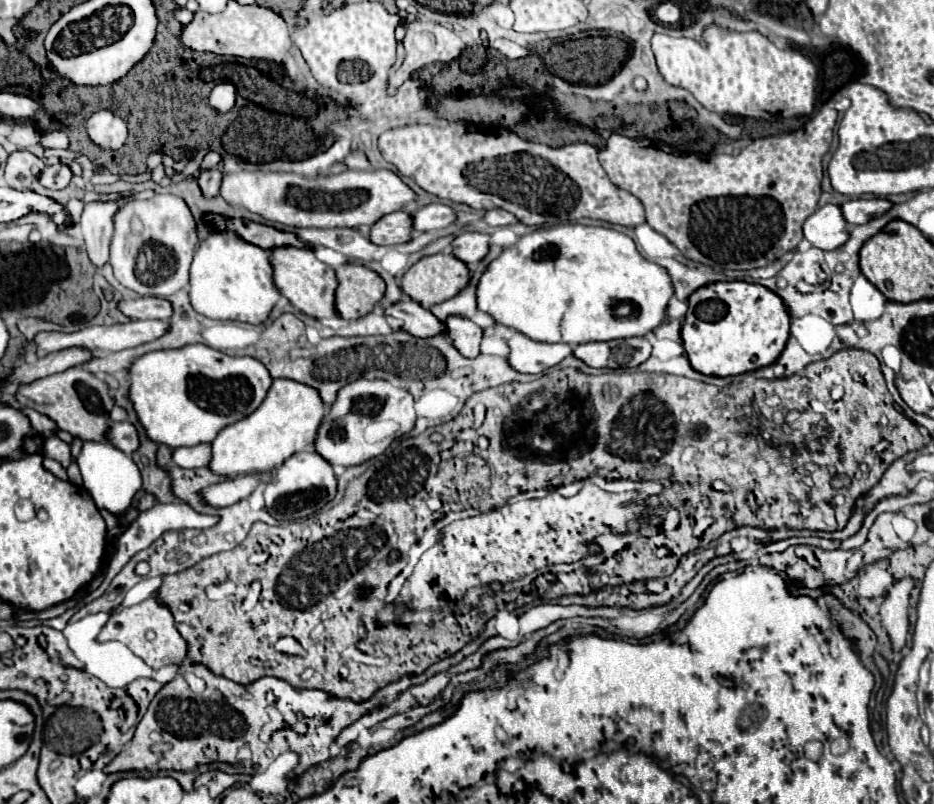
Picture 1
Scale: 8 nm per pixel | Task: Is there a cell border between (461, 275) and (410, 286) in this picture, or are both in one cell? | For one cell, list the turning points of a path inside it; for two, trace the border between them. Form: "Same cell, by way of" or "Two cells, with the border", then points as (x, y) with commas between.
Same cell, by way of (439, 294)

